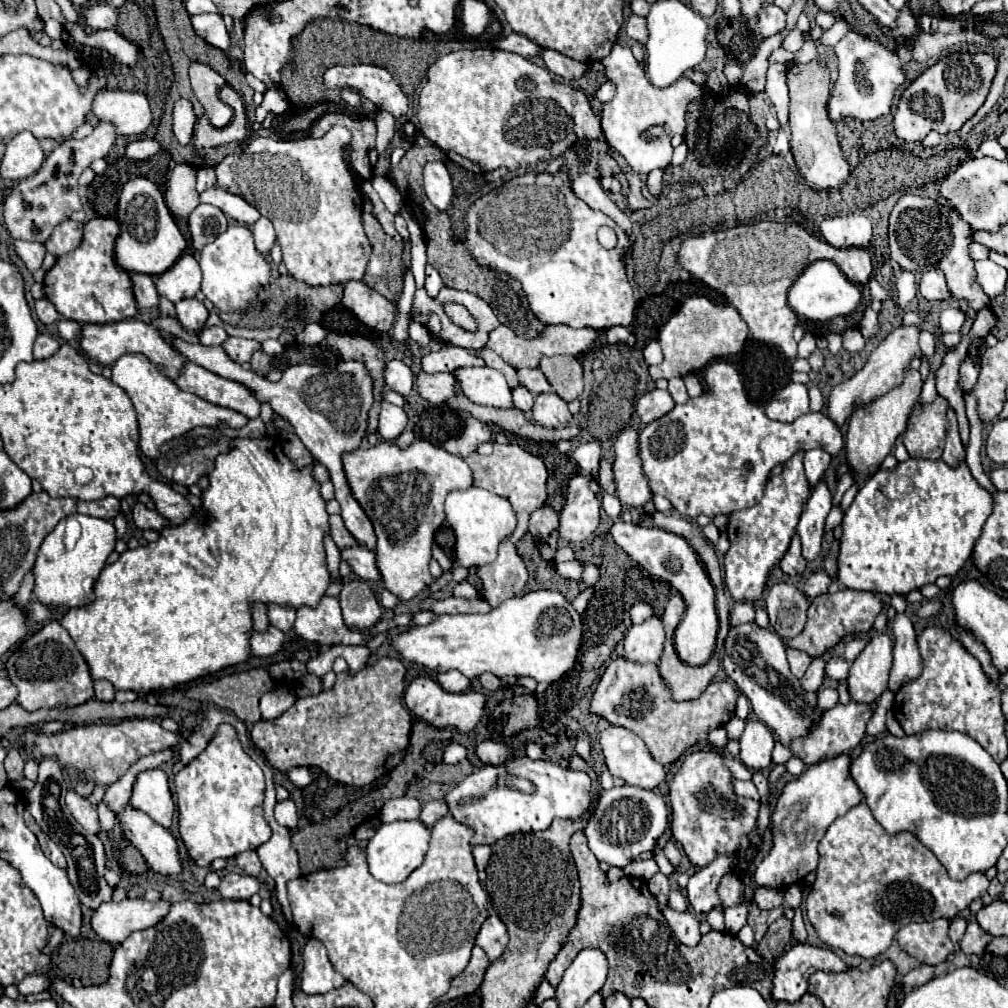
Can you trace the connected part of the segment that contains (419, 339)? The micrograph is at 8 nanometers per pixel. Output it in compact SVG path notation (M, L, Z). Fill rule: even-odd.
M411 321L409 323L408 333L409 338L421 347L427 347L429 345L430 334L424 325Z

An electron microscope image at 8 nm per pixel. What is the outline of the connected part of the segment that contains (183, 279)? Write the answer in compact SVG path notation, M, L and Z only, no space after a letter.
M183 254L169 270L157 280L157 292L171 302L193 298L201 286L201 268L195 256Z

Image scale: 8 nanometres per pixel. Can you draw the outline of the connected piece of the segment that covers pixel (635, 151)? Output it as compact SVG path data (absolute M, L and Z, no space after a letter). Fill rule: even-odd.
M615 44L613 50L601 60L601 64L605 66L607 80L615 84L615 96L601 106L601 128L607 144L613 150L617 150L627 160L627 164L639 174L649 174L657 168L667 168L673 154L671 134L685 134L685 110L691 100L701 96L701 86L693 84L689 78L679 78L667 88L653 86L645 70L633 58L631 48L621 44ZM637 116L641 116L639 122ZM657 124L663 124L667 128L665 136L645 140L643 134Z

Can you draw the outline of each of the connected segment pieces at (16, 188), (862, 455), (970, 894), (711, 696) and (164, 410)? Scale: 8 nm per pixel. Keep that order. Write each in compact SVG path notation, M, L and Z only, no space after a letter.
M99 122L93 134L83 140L75 138L63 140L61 146L55 148L43 162L41 174L37 172L11 186L9 196L3 200L3 218L9 234L13 238L27 242L45 242L57 224L69 220L73 212L81 210L81 200L77 194L79 176L85 168L91 166L93 160L105 158L113 144L115 144L115 126L107 122Z
M907 370L905 380L899 388L893 388L889 394L875 398L867 408L857 408L849 418L849 428L845 434L845 456L849 470L853 472L855 484L859 488L867 482L867 478L871 478L873 472L879 470L885 456L893 450L895 440L905 432L909 414L919 400L921 386L923 386L921 374L917 370Z
M865 802L853 806L845 816L837 818L829 826L819 842L819 856L819 866L815 870L817 878L805 900L807 918L821 942L831 948L839 948L845 954L861 958L875 958L883 954L891 946L895 934L911 922L931 922L937 918L953 918L961 914L975 898L981 898L989 888L987 876L979 872L969 874L961 882L951 880L945 866L935 858L929 848L925 848L909 832L897 836L887 834L883 826L873 818Z
M617 658L609 664L591 698L591 712L603 716L611 724L633 730L659 764L671 764L689 750L695 742L705 740L711 728L725 724L735 714L737 686L731 680L711 682L709 692L689 702L671 700L671 692L659 674L657 664L635 664Z
M125 354L113 364L113 378L117 386L125 390L125 394L131 398L137 420L139 420L139 448L147 458L157 460L159 448L173 440L183 436L185 432L197 428L197 426L227 426L227 428L243 428L249 418L245 414L215 406L195 394L183 392L175 386L173 380L161 374L159 366L151 364L143 354Z

